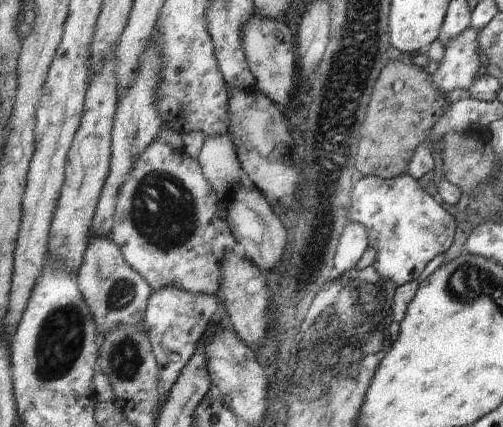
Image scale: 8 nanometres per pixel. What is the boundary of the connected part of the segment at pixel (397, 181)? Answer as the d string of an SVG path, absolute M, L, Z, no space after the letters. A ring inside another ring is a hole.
M410 174L380 179L374 176L361 176L351 189L350 209L347 221L358 223L364 227L368 235L368 247L374 249L374 261L371 267L382 279L392 281L394 285L404 285L418 278L424 265L438 253L444 253L452 244L455 230L453 217L446 212L426 191L418 187L417 179Z

